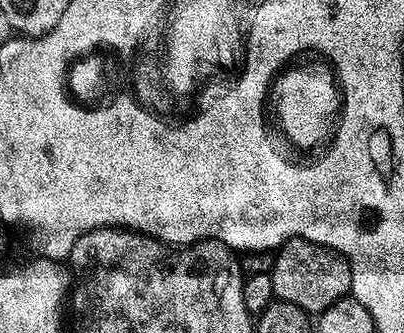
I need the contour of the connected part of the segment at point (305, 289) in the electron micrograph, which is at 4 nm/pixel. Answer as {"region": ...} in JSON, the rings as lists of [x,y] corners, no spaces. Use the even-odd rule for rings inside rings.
{"region":[[[289,239],[276,252],[277,260],[271,266],[274,296],[282,303],[299,305],[299,309],[310,313],[326,311],[335,301],[346,298],[353,290],[353,274],[349,263],[340,253],[306,239]]]}

